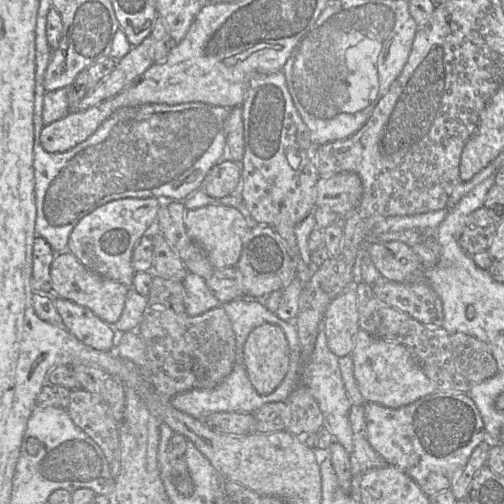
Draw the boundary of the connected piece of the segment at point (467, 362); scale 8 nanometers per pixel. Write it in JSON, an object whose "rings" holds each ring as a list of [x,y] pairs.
{"rings":[[[461,332],[450,335],[450,344],[458,372],[471,385],[479,384],[496,375],[497,362],[487,344]]]}

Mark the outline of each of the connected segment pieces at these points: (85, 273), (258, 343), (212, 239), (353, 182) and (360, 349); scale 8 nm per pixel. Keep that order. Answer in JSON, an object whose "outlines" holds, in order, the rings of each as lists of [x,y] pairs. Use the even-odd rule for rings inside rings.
{"outlines":[[[[57,252],[50,269],[52,291],[57,297],[89,308],[107,324],[115,324],[124,309],[129,288],[86,268],[71,252]]],[[[271,323],[256,327],[247,337],[243,350],[247,375],[256,392],[272,393],[289,367],[289,346],[282,329]]],[[[208,205],[186,211],[184,224],[187,234],[206,252],[215,269],[234,267],[238,263],[245,239],[255,224],[233,207]]],[[[340,172],[317,182],[316,207],[328,207],[340,217],[352,211],[360,202],[363,188],[354,172]]],[[[359,329],[351,356],[355,381],[366,402],[400,408],[437,391],[435,383],[425,375],[409,349],[402,344],[373,337]]]]}

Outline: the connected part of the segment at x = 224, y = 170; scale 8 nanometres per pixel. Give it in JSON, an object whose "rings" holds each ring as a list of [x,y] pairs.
{"rings":[[[222,159],[206,175],[201,189],[210,197],[224,198],[239,195],[242,182],[241,164]]]}

